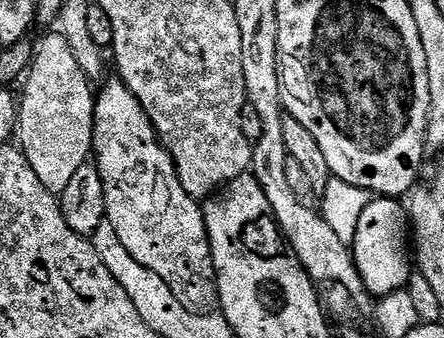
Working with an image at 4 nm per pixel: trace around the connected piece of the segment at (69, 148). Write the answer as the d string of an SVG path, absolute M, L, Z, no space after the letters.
M51 31L48 32L48 37L43 37L40 39L40 41L37 41L37 44L35 45L35 58L31 61L31 67L27 70L25 74L25 80L22 82L23 85L23 97L21 93L21 100L18 102L17 105L17 145L18 148L22 149L23 154L27 156L27 165L29 167L33 167L33 171L37 171L37 179L41 179L41 183L45 183L45 187L48 191L51 193L54 193L56 195L61 195L65 191L65 187L69 187L69 179L73 179L73 174L77 172L77 167L81 167L82 165L88 164L89 158L92 156L93 153L93 142L95 139L95 98L96 94L93 92L93 85L92 82L88 81L86 75L83 74L81 71L81 67L77 67L77 58L73 56L73 51L69 51L69 43L65 43L65 39L58 33L58 31Z

